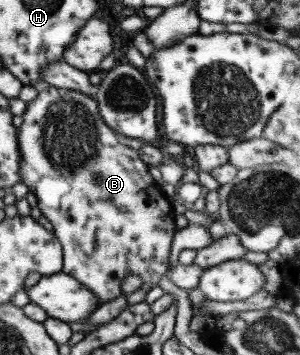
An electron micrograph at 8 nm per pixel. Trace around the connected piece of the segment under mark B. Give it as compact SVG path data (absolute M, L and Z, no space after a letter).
M48 86L46 90L36 93L34 99L25 102L25 109L21 115L22 123L17 128L18 152L20 152L20 161L18 161L18 174L22 176L21 182L28 186L28 190L35 195L37 207L41 215L52 225L52 232L61 244L62 270L64 274L70 275L75 282L84 286L97 299L97 307L105 302L111 301L122 295L121 284L122 279L131 274L136 274L142 279L142 286L134 286L134 288L124 294L126 296L127 305L137 304L145 300L146 294L150 288L157 286L162 275L168 270L170 264L169 252L170 242L172 242L173 234L176 229L174 227L175 213L172 211L171 203L162 192L161 185L156 184L150 176L148 165L142 162L136 153L136 150L129 148L124 144L120 144L120 137L109 127L100 117L97 102L92 96L85 95L76 90L68 90L64 88L55 88Z

